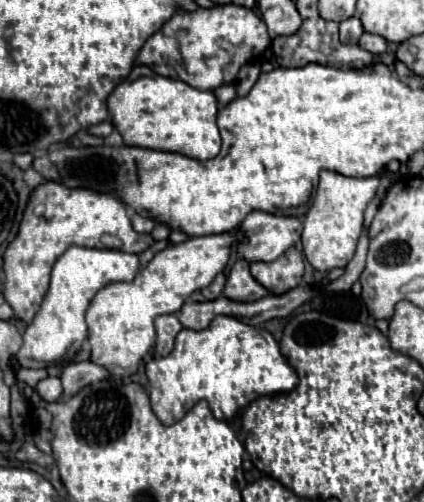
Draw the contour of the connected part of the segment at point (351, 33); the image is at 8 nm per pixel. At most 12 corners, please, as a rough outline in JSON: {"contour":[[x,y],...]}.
{"contour":[[357,17],[339,23],[341,43],[357,43],[363,25]]}

